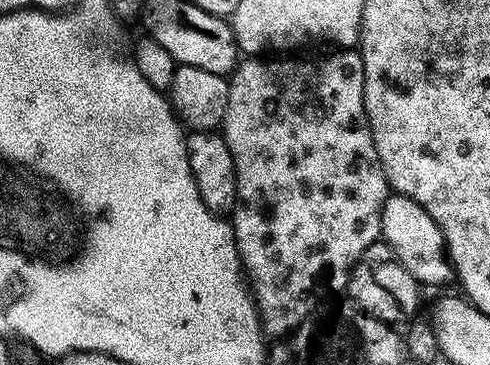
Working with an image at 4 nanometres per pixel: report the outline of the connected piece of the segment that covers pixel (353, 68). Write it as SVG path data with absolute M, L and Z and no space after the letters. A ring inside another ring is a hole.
M341 48L339 50L328 50L325 56L312 56L309 60L280 60L284 58L244 58L237 63L234 71L228 80L228 101L226 102L226 114L222 125L222 135L226 146L230 146L230 154L234 158L234 170L236 171L236 207L230 213L230 223L236 235L236 245L240 255L240 266L244 270L246 283L255 299L256 307L260 314L264 335L268 338L284 338L293 330L299 328L300 324L331 292L343 293L348 287L348 279L352 277L352 267L362 258L362 254L370 245L377 243L381 239L380 223L382 222L382 210L388 201L390 189L388 179L382 170L382 162L378 158L378 150L374 146L372 131L368 125L368 115L364 109L364 63L356 48Z

